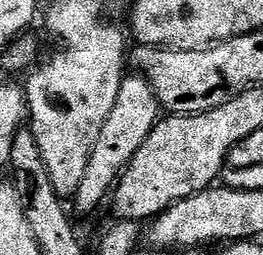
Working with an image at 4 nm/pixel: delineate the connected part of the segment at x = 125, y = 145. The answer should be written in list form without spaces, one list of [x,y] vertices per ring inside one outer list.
[[[144,76],[125,77],[122,88],[118,88],[118,100],[106,116],[106,124],[102,124],[102,132],[98,132],[98,144],[94,144],[94,152],[90,152],[90,164],[86,164],[86,172],[82,175],[82,184],[78,184],[78,192],[74,195],[76,210],[80,214],[92,214],[113,193],[120,181],[125,166],[130,164],[134,152],[146,144],[146,136],[160,121],[162,107],[154,88]]]

